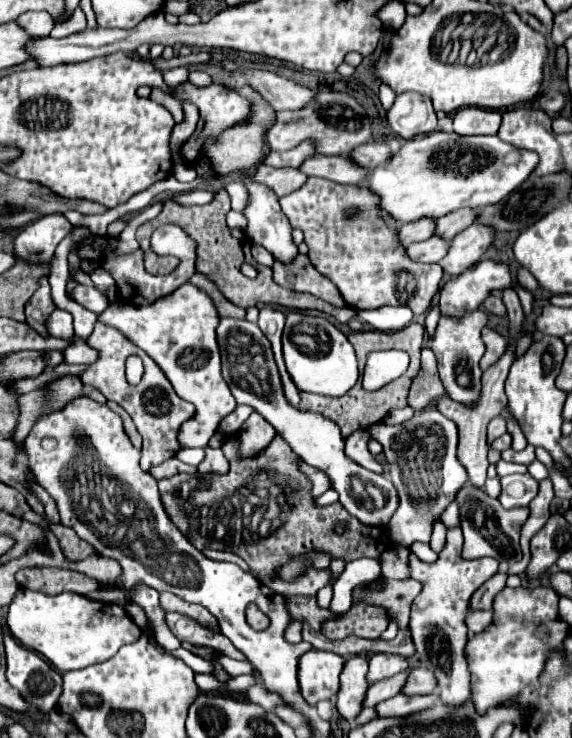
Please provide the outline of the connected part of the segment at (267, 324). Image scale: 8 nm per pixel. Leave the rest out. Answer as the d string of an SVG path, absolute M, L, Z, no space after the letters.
M263 307L259 311L259 321L257 321L259 329L265 333L265 337L271 337L271 347L273 347L273 353L281 353L281 333L283 333L283 325L285 325L285 315L273 307Z

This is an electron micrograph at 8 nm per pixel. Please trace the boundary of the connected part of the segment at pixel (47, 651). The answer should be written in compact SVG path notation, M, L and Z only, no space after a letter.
M19 589L9 605L7 627L21 645L41 653L59 673L103 663L105 659L111 659L119 647L141 637L141 629L123 607L105 603L91 611L91 601L79 599L77 593L71 591L47 595L41 591Z

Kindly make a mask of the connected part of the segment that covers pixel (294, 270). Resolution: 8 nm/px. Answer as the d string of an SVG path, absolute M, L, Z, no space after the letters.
M297 255L291 263L275 261L273 277L283 287L311 293L319 299L325 299L327 303L331 303L335 307L345 307L345 301L341 299L337 287L333 287L333 283L329 283L329 279L323 279L323 275L309 263L307 255Z

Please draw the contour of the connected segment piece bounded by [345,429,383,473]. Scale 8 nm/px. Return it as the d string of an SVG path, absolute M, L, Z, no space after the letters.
M361 429L357 433L353 433L349 439L347 439L347 445L345 445L345 455L355 461L357 465L369 469L369 471L375 471L375 473L383 473L381 465L375 461L375 457L369 453L367 449L367 441L371 439L371 433Z

